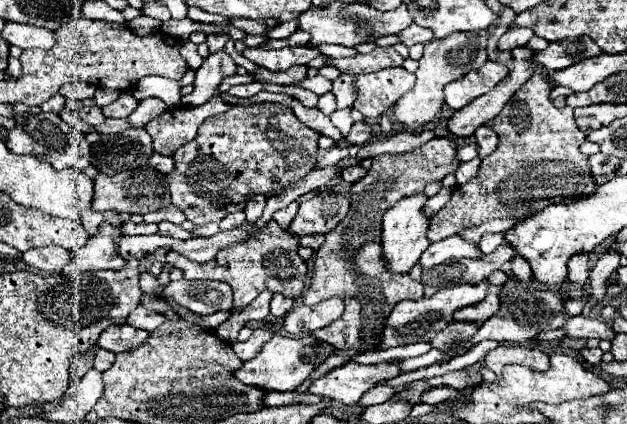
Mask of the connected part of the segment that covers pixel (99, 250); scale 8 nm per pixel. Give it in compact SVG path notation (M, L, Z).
M104 222L98 234L90 236L88 244L74 252L72 260L66 264L66 272L88 272L88 270L120 270L124 258L118 256L116 238L120 238L120 228Z

